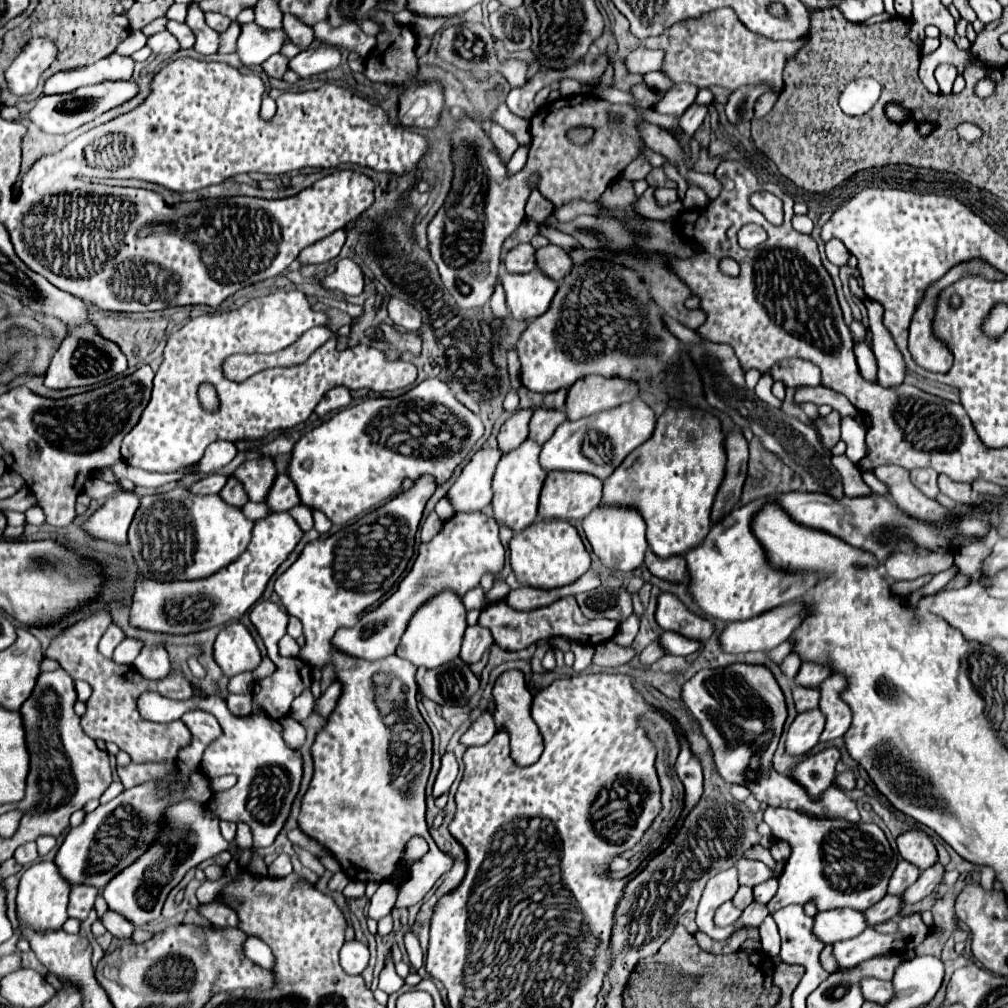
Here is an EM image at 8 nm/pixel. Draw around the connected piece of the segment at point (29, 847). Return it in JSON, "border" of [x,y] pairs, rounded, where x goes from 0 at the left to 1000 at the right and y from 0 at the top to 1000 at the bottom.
{"border":[[[26,836],[26,838],[20,838],[14,846],[14,852],[20,856],[20,858],[28,858],[28,856],[34,856],[38,850],[36,846],[36,836]]]}

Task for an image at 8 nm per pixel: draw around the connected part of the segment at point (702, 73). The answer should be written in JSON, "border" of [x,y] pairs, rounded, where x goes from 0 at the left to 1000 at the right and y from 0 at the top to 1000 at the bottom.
{"border":[[[716,7],[692,19],[681,19],[681,23],[669,23],[657,35],[641,39],[639,45],[661,51],[657,70],[669,82],[687,82],[690,86],[714,84],[722,90],[730,90],[744,82],[760,82],[768,92],[774,92],[780,59],[796,47],[796,39],[764,41],[758,35],[748,35],[730,19],[726,7]]]}

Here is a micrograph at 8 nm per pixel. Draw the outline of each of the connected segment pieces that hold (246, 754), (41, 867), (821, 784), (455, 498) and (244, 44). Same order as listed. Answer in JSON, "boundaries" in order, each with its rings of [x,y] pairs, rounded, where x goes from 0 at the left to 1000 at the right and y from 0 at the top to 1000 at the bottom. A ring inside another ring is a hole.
{"boundaries":[[[[145,686],[137,693],[137,705],[143,713],[167,717],[177,711],[181,711],[188,703],[202,703],[208,705],[218,721],[220,729],[209,737],[203,744],[200,752],[200,765],[206,771],[220,771],[220,769],[234,769],[236,777],[220,787],[212,787],[208,793],[208,803],[220,813],[220,814],[242,814],[252,828],[252,842],[268,840],[276,826],[280,824],[290,797],[294,789],[298,787],[300,777],[300,759],[302,753],[298,745],[288,743],[280,733],[280,719],[274,714],[269,714],[265,709],[248,708],[245,711],[232,711],[222,693],[190,693],[190,697],[185,695],[173,695],[165,693],[155,686]]],[[[52,854],[36,856],[30,862],[26,862],[20,872],[18,888],[16,888],[18,924],[22,924],[22,920],[30,920],[32,924],[60,924],[67,912],[65,908],[67,886],[69,886],[69,878],[58,868],[58,862]]],[[[823,741],[823,743],[817,743],[810,749],[802,751],[794,759],[790,759],[784,769],[794,779],[798,779],[806,791],[812,791],[819,781],[823,781],[831,753],[833,753],[833,745]],[[804,769],[808,769],[808,771],[804,771]]],[[[476,445],[468,451],[442,491],[450,507],[478,507],[488,497],[486,477],[494,455],[494,445]]],[[[254,23],[238,25],[238,37],[234,43],[234,55],[242,64],[258,64],[268,55],[278,51],[284,33],[280,31],[264,31]]]]}

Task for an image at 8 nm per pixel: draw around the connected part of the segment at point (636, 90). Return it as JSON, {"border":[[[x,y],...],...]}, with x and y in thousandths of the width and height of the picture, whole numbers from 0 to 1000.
{"border":[[[639,82],[627,86],[627,94],[631,96],[631,104],[633,104],[633,106],[639,106],[639,108],[649,106],[649,102],[657,96],[657,92],[651,92],[651,90],[643,88]]]}

